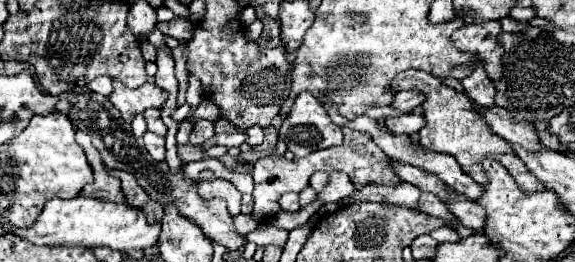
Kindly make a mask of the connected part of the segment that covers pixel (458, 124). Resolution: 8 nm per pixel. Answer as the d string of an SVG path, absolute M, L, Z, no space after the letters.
M402 71L398 73L394 79L392 79L392 91L404 91L404 89L414 89L414 91L420 91L426 99L422 103L422 109L424 109L424 119L426 119L426 127L422 127L422 131L418 133L418 141L422 147L426 149L432 149L432 151L440 151L440 153L448 153L452 155L458 165L462 167L462 171L472 177L476 183L484 185L486 183L486 173L482 169L482 161L486 157L492 157L496 161L500 161L508 173L514 177L514 181L518 183L518 187L522 191L542 191L542 183L526 169L526 165L516 157L516 153L510 149L508 141L494 135L484 119L472 109L472 101L470 97L466 97L464 93L456 93L454 89L446 87L440 79L432 77L430 73L426 71Z

